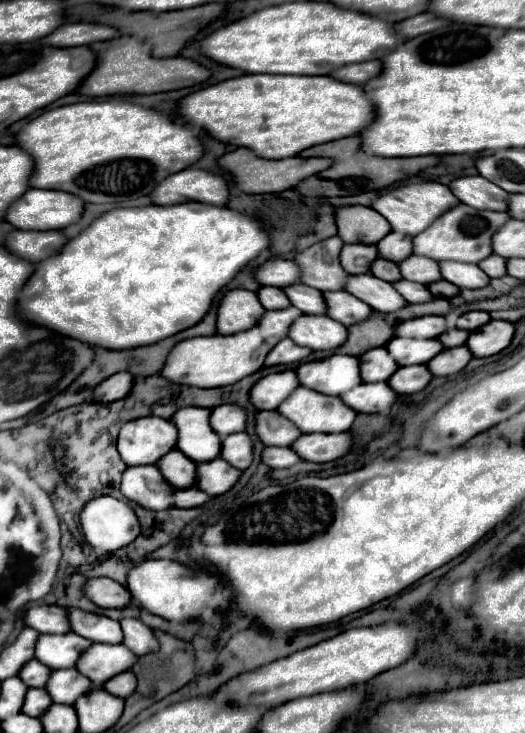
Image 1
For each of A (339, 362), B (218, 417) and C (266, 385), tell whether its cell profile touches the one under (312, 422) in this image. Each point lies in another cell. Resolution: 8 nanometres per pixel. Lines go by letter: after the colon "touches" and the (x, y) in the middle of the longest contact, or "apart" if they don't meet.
A: touches (319, 391)
B: apart
C: touches (287, 396)

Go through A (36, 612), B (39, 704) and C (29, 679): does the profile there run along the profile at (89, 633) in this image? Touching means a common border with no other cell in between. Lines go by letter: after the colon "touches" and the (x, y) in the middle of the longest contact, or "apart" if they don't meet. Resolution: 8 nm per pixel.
A: touches (68, 619)
B: apart
C: apart

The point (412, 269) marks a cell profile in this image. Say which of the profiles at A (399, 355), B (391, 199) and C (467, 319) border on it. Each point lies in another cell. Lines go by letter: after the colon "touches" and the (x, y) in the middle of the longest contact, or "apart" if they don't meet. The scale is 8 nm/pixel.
A: apart
B: apart
C: apart

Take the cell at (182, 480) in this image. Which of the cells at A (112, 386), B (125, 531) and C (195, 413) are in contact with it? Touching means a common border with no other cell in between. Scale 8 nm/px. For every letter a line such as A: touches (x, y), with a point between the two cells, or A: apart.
A: apart
B: apart
C: touches (185, 455)

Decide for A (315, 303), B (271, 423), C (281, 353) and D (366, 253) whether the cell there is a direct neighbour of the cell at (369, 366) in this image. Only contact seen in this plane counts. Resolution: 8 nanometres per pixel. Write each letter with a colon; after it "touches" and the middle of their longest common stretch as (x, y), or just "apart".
A: apart
B: apart
C: apart
D: apart

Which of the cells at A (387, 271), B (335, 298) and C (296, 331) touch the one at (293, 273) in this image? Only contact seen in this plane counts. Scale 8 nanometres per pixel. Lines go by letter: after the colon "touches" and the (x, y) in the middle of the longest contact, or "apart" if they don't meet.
A: apart
B: apart
C: apart

